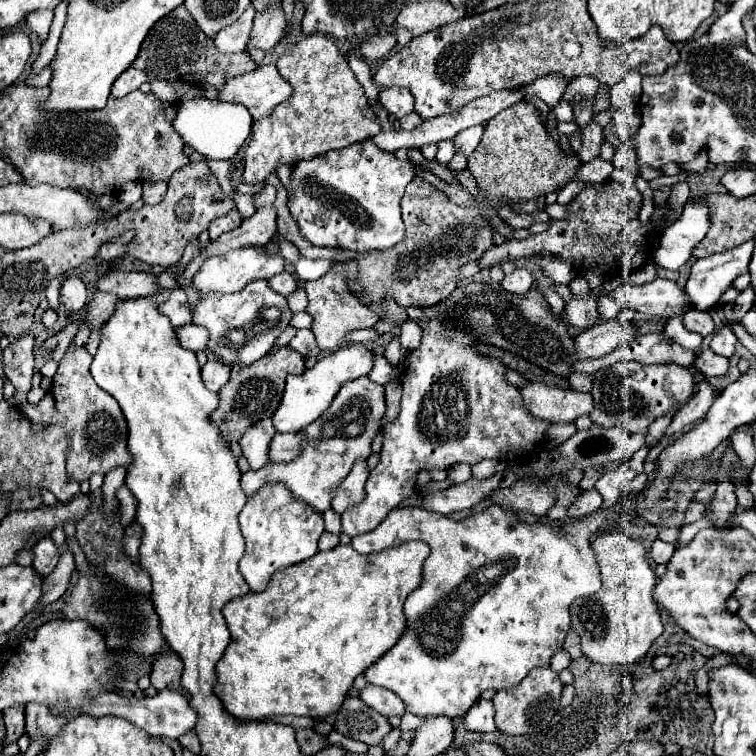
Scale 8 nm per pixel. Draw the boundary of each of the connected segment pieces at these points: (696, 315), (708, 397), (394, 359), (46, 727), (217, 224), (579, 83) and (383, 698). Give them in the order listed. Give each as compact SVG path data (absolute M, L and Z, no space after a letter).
M687 311L683 315L683 325L687 325L687 329L691 329L693 333L699 333L701 337L711 335L715 329L713 319L707 311Z
M703 381L699 393L697 393L687 405L683 405L683 407L677 411L677 415L675 415L673 421L671 421L671 425L665 429L663 437L679 435L679 433L683 433L689 425L693 425L693 423L697 423L699 419L703 419L703 417L707 415L707 409L713 405L713 399L715 399L715 397L717 397L717 395L715 395L713 387L711 387L707 381Z
M394 338L387 347L385 347L385 357L389 363L397 365L401 359L401 344L399 338Z
M31 703L25 707L27 713L27 735L41 743L41 753L47 751L49 741L63 731L67 721L57 721L57 717L39 703Z
M235 209L235 211L231 211L231 213L227 213L227 215L223 215L223 217L217 217L215 221L211 221L211 225L209 225L209 235L211 235L211 239L217 239L219 235L223 235L223 233L227 233L227 231L233 231L233 229L237 229L239 225L241 225L241 215L239 215L239 211Z
M579 77L577 81L573 81L573 83L569 83L569 85L579 87L577 91L579 91L581 95L585 95L585 97L595 97L595 93L597 93L597 89L599 89L599 83L597 83L595 79L591 79L591 77Z
M365 685L365 689L359 693L359 697L373 707L377 713L385 715L385 717L401 717L405 713L405 705L401 701L399 695L395 695L393 691L385 689L385 687L377 687L377 685Z

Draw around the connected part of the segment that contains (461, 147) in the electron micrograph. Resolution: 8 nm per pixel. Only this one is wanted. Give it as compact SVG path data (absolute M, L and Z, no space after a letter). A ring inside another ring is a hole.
M475 125L475 127L463 129L461 133L457 133L457 135L453 137L453 143L455 143L455 147L457 147L457 153L469 157L469 155L473 153L473 149L479 145L483 131L485 131L483 125Z

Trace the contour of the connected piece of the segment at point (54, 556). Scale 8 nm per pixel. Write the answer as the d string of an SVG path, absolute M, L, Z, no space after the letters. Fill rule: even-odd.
M43 537L43 539L33 547L33 551L35 551L33 569L35 569L37 573L41 573L43 577L49 575L49 573L55 569L57 561L59 561L59 549L57 549L57 545L51 541L51 537Z

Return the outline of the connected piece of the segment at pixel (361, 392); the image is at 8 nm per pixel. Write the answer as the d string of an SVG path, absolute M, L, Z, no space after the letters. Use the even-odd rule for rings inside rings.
M359 377L359 381L351 381L347 385L343 385L343 389L339 389L335 401L331 403L331 409L327 409L327 413L323 413L323 417L319 417L319 421L313 421L311 425L307 425L305 431L305 439L303 439L303 453L289 463L269 463L259 471L245 471L241 475L241 487L247 495L257 493L267 481L281 481L289 487L289 491L303 499L305 503L309 503L311 507L315 507L317 511L327 511L331 507L331 491L341 483L341 479L349 473L349 469L353 467L355 459L359 457L369 457L371 455L371 441L377 435L379 427L381 427L381 417L385 415L385 395L383 395L383 385L373 383L369 377Z

